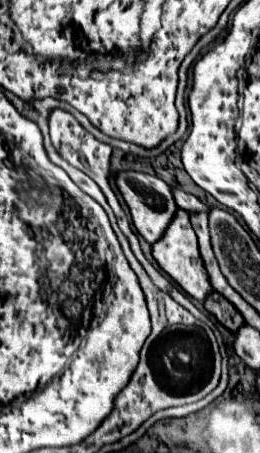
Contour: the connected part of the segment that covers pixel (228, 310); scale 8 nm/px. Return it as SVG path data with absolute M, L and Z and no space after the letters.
M212 292L212 294L206 296L204 308L206 308L210 314L214 314L216 320L218 320L224 328L228 328L228 330L232 330L232 332L236 332L236 330L244 324L244 318L240 316L240 312L238 312L224 296L220 296L218 292Z

